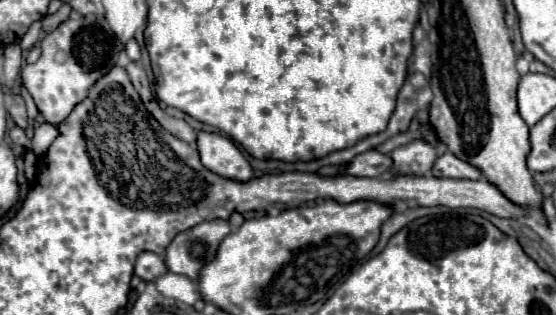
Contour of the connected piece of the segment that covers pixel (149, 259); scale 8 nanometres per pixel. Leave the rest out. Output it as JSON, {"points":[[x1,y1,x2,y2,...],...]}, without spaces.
{"points":[[142,253,136,259,134,273,140,279,144,279,144,281,154,281,156,277,168,273,168,269,166,269,166,263,164,263,164,259,160,255,156,255,156,253]]}

